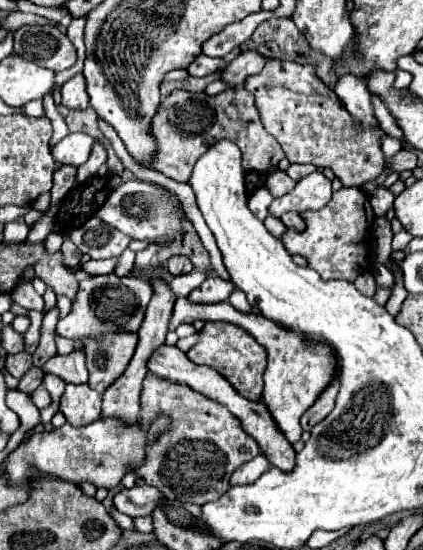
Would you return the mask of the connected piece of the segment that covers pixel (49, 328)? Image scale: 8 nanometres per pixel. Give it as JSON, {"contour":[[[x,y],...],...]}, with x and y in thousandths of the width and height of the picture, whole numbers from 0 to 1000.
{"contour":[[[135,558],[121,562],[106,576],[102,576],[102,595],[97,595],[97,616],[92,616],[92,627],[78,642],[78,664],[83,667],[102,667],[135,638],[130,638],[130,591],[135,591]]]}

